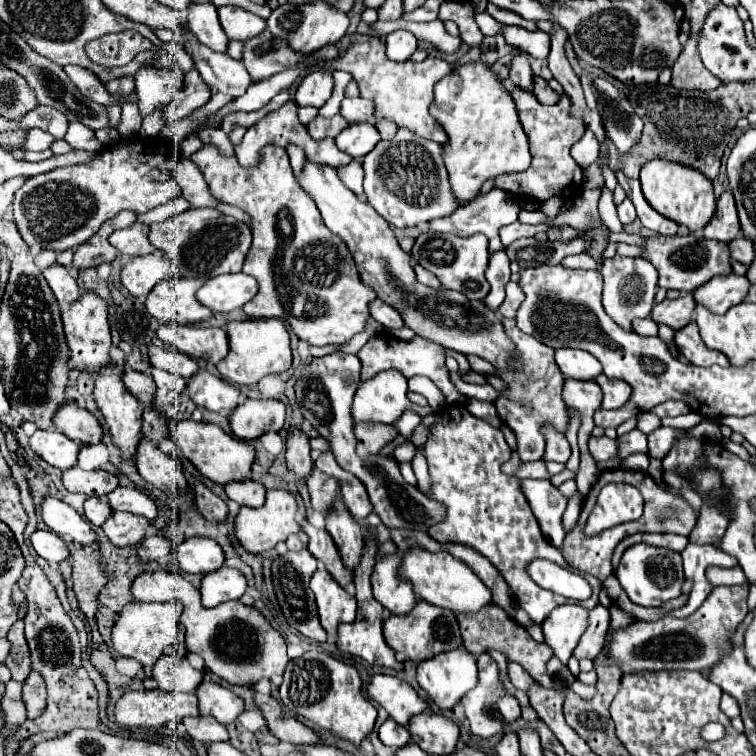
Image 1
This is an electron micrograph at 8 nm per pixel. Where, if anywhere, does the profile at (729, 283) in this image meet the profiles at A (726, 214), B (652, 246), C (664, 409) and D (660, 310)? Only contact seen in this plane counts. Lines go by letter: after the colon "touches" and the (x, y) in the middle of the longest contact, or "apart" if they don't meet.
A: apart
B: touches (709, 280)
C: apart
D: touches (693, 298)

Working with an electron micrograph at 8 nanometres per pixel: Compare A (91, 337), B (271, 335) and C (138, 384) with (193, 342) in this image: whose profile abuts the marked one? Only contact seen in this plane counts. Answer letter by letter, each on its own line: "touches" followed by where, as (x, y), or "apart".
A: apart
B: touches (228, 346)
C: apart

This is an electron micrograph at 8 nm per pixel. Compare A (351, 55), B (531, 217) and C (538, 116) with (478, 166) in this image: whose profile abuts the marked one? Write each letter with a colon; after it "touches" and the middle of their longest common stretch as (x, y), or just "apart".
A: touches (432, 103)
B: apart
C: touches (525, 135)

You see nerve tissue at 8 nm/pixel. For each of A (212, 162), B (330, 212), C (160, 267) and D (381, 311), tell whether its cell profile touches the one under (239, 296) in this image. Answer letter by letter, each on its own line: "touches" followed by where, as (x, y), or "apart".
A: touches (256, 282)
B: apart
C: apart
D: apart

